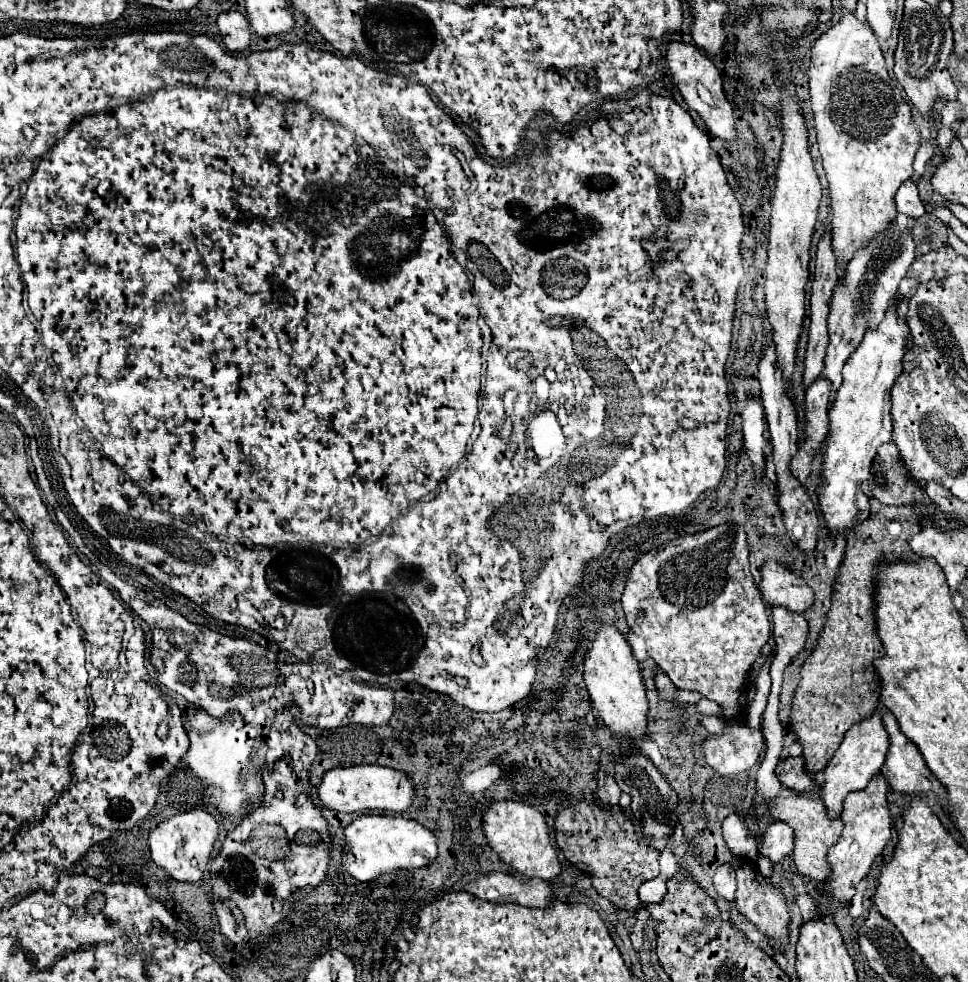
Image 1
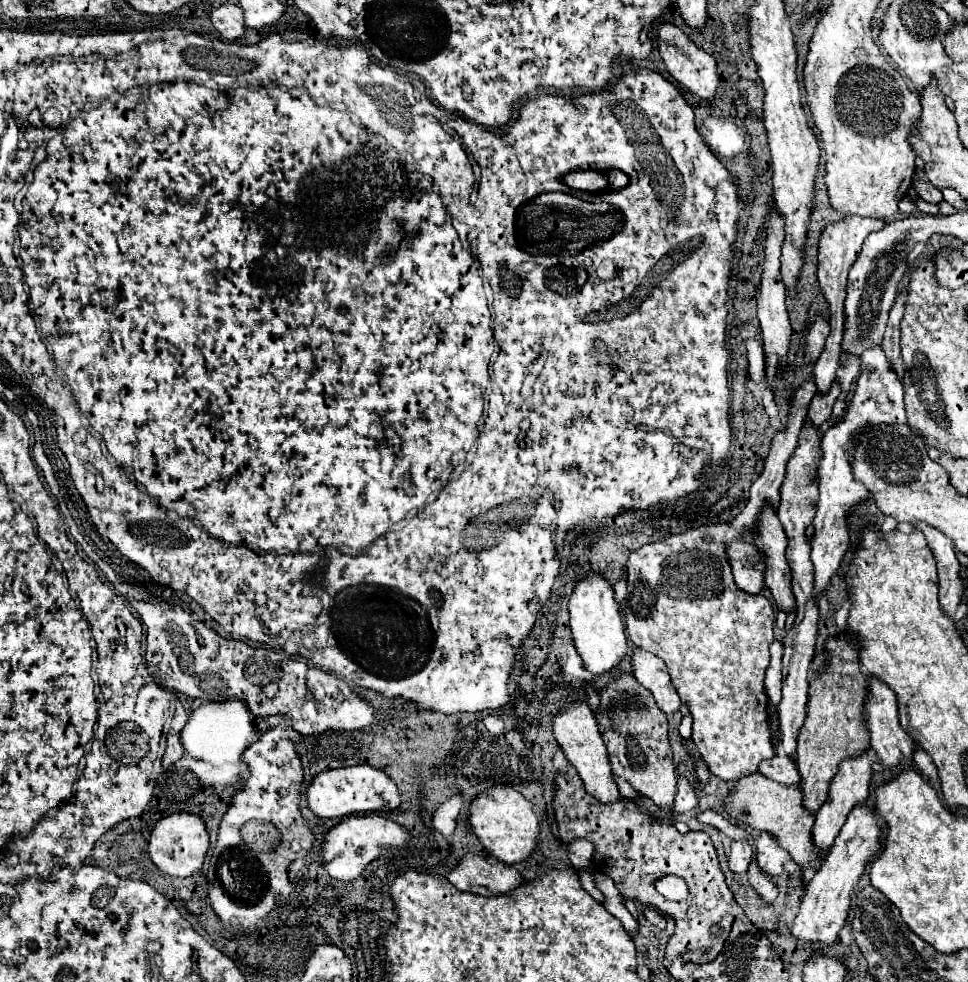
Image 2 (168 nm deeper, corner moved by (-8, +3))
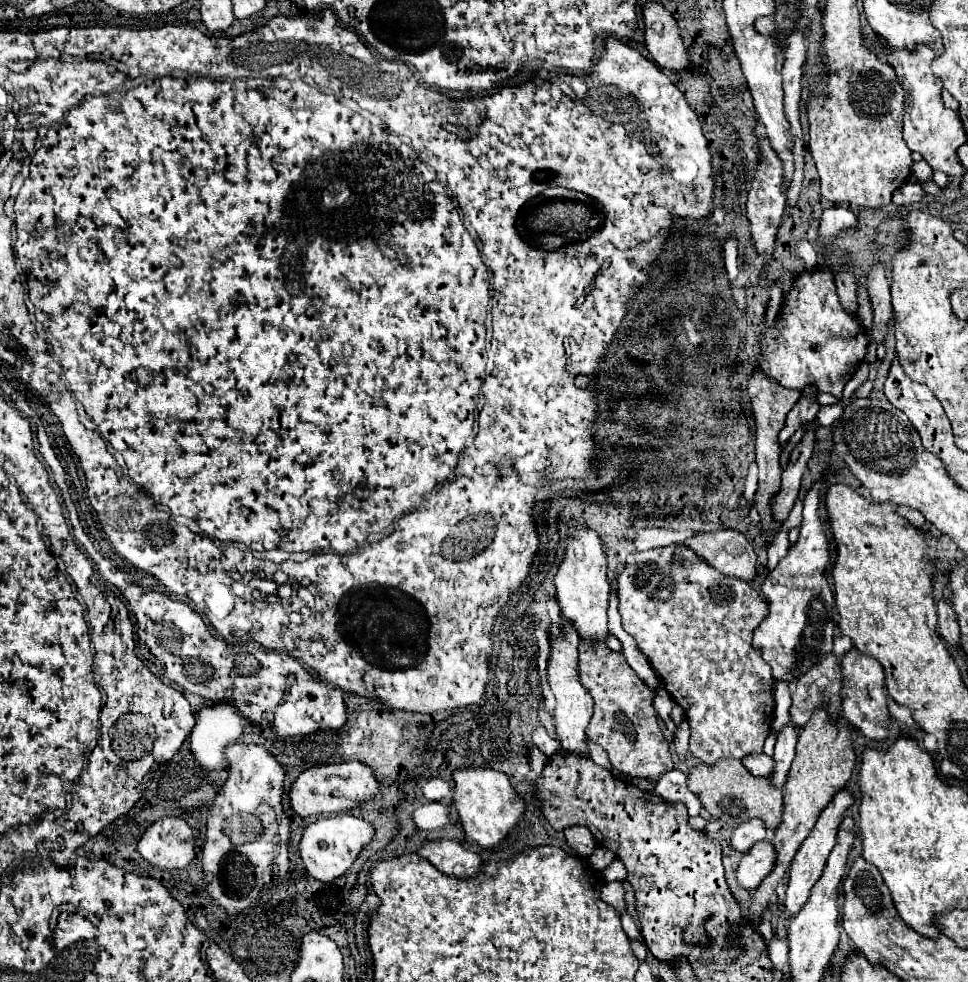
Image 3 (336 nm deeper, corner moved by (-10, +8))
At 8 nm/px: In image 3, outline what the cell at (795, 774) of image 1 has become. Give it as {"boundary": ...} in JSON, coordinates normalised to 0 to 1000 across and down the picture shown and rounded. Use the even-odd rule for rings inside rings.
{"boundary":[[[783,767],[783,769],[771,769],[771,773],[767,773],[767,779],[781,791],[793,791],[798,787],[800,775],[798,771]]]}

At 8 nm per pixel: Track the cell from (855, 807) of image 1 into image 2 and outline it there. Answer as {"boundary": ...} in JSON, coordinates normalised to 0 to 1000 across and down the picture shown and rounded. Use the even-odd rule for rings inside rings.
{"boundary":[[[895,817],[884,819],[880,823],[880,827],[876,829],[876,835],[870,841],[868,849],[864,851],[862,862],[857,864],[847,886],[833,900],[833,910],[826,921],[826,929],[820,937],[820,943],[816,945],[816,951],[826,955],[829,959],[849,959],[853,963],[860,961],[862,957],[866,957],[866,951],[868,951],[870,943],[874,941],[874,935],[878,929],[880,908],[882,908],[888,892],[893,890],[895,880],[911,864],[909,849],[911,849],[911,843],[907,839],[905,829],[899,825],[899,821]]]}

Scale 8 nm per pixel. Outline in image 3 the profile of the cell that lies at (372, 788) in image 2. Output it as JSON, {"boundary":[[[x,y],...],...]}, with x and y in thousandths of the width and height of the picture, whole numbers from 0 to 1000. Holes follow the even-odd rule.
{"boundary":[[[370,775],[362,777],[345,777],[345,779],[331,779],[320,781],[308,789],[308,793],[302,797],[298,805],[300,822],[302,826],[312,832],[329,832],[329,830],[341,830],[351,826],[366,824],[366,818],[376,818],[384,814],[388,808],[393,808],[393,799],[386,791],[386,785]]]}

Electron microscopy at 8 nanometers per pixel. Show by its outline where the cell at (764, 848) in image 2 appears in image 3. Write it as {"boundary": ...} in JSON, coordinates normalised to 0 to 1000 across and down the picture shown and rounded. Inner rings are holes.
{"boundary":[[[793,854],[783,856],[762,879],[760,895],[769,905],[781,905],[783,899],[795,889],[795,883],[802,879],[802,867]]]}

